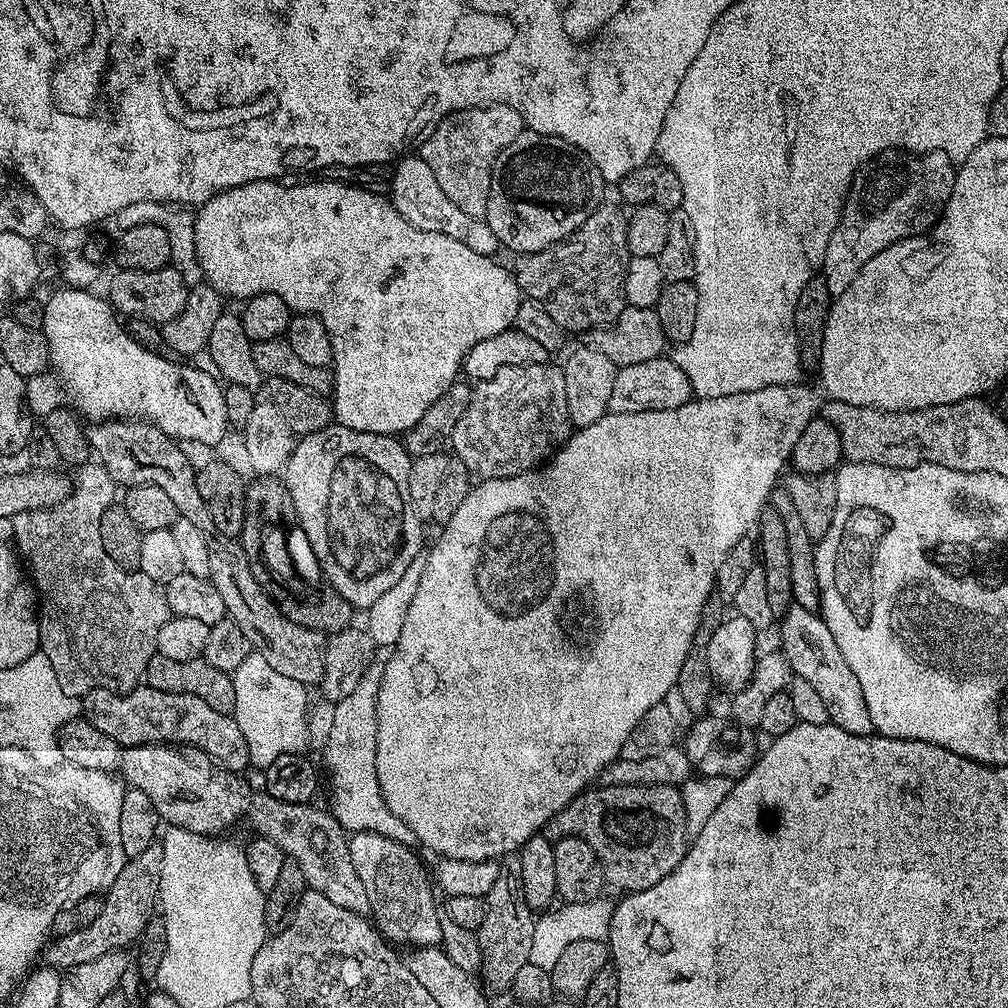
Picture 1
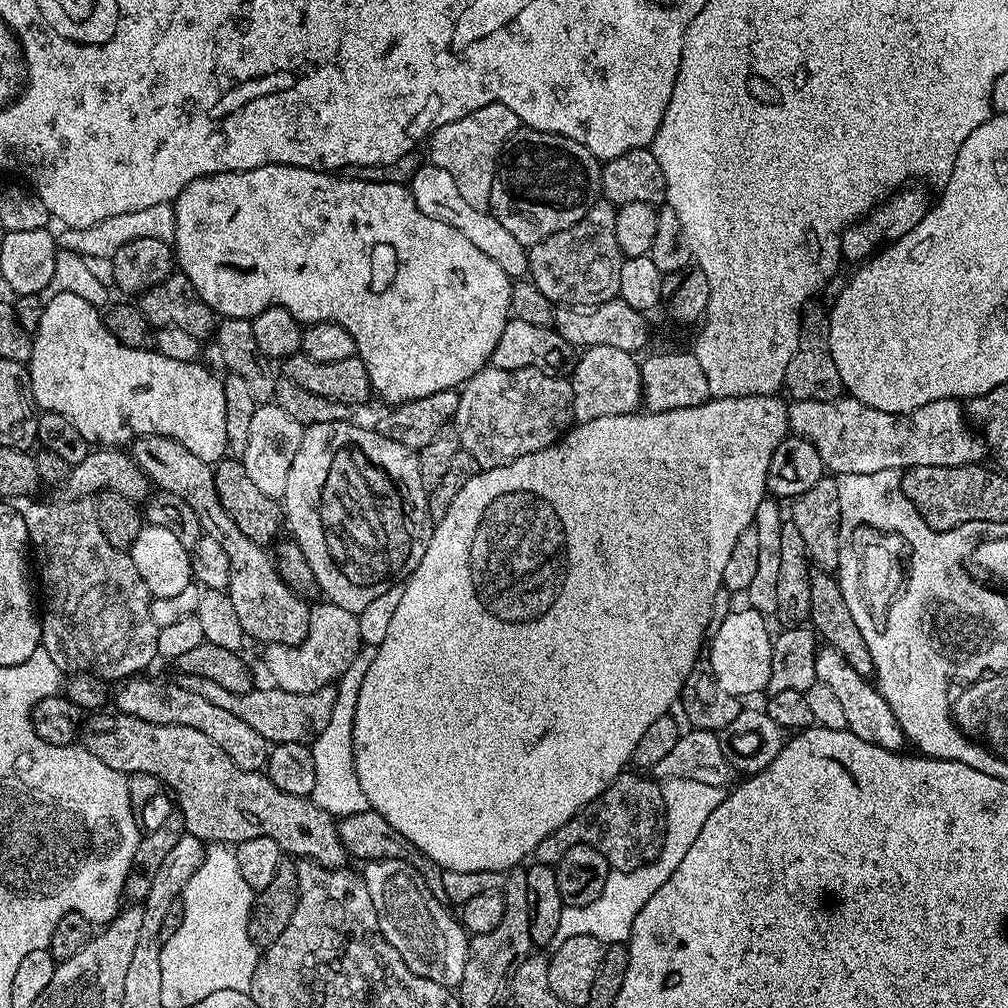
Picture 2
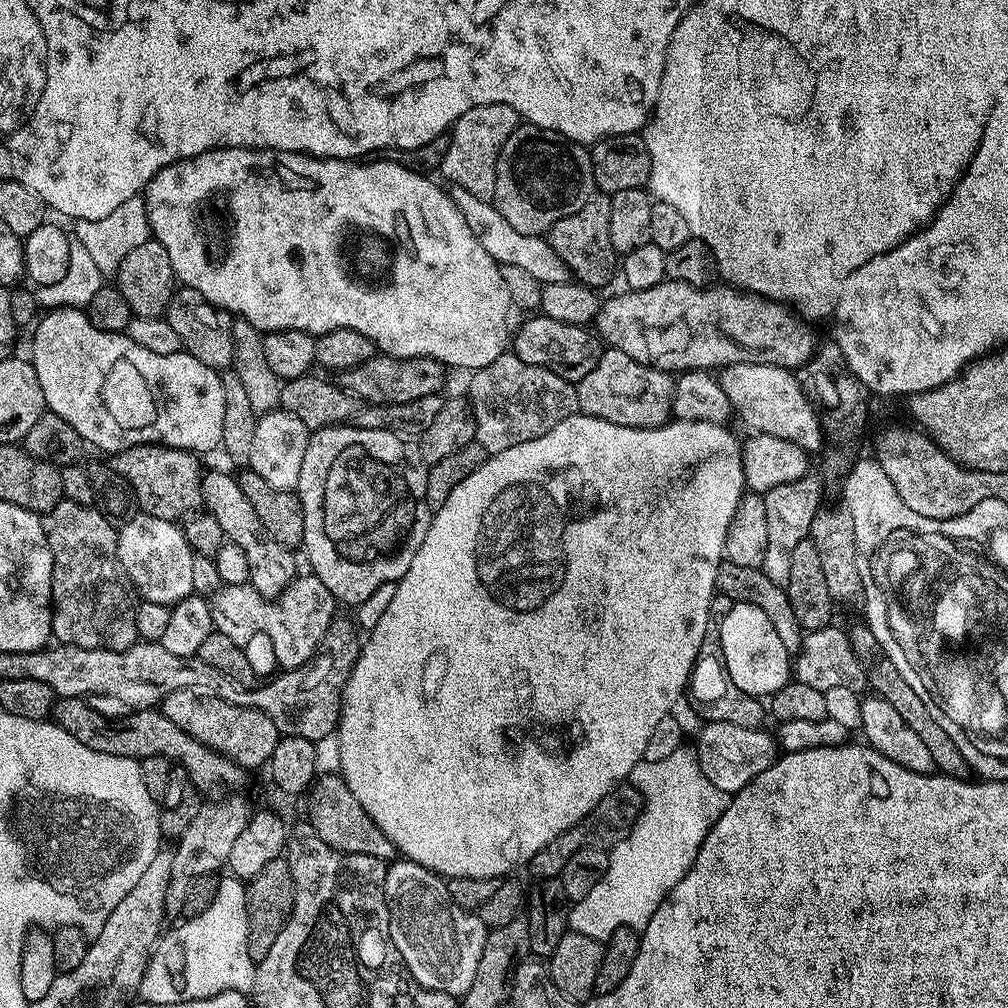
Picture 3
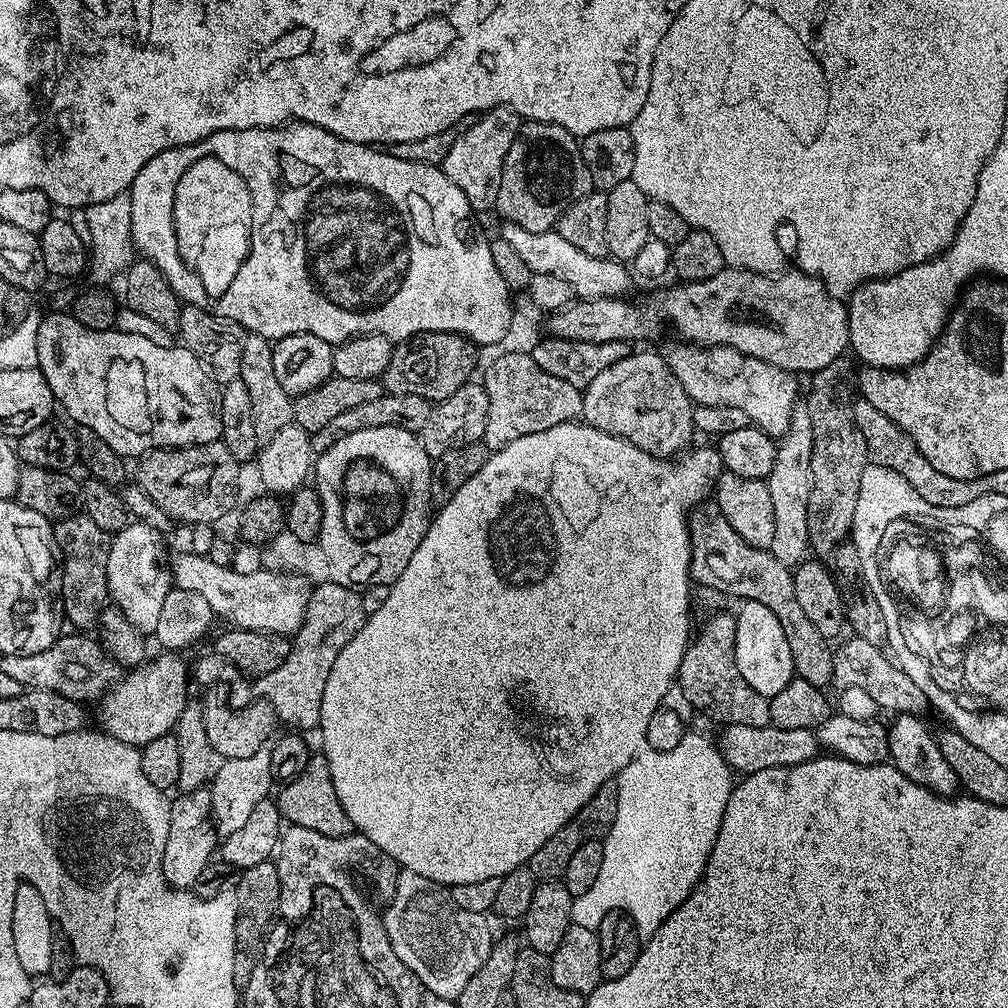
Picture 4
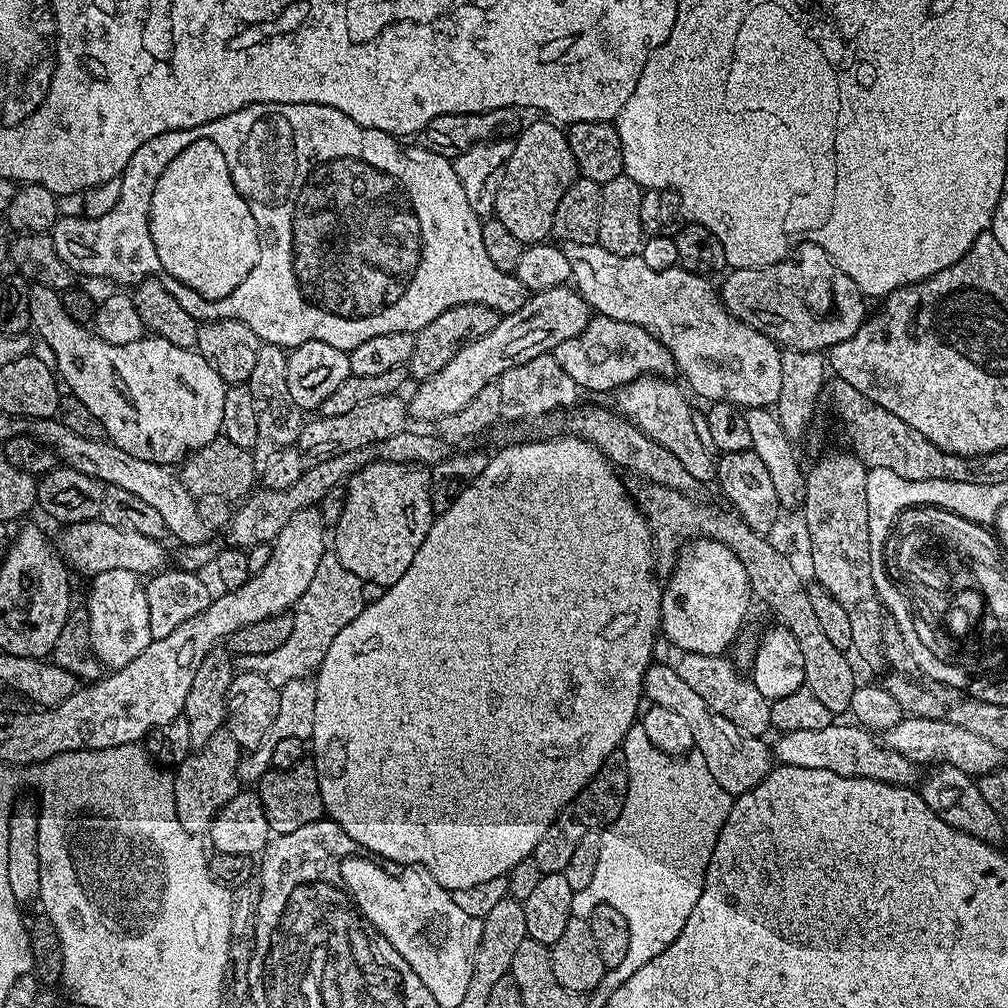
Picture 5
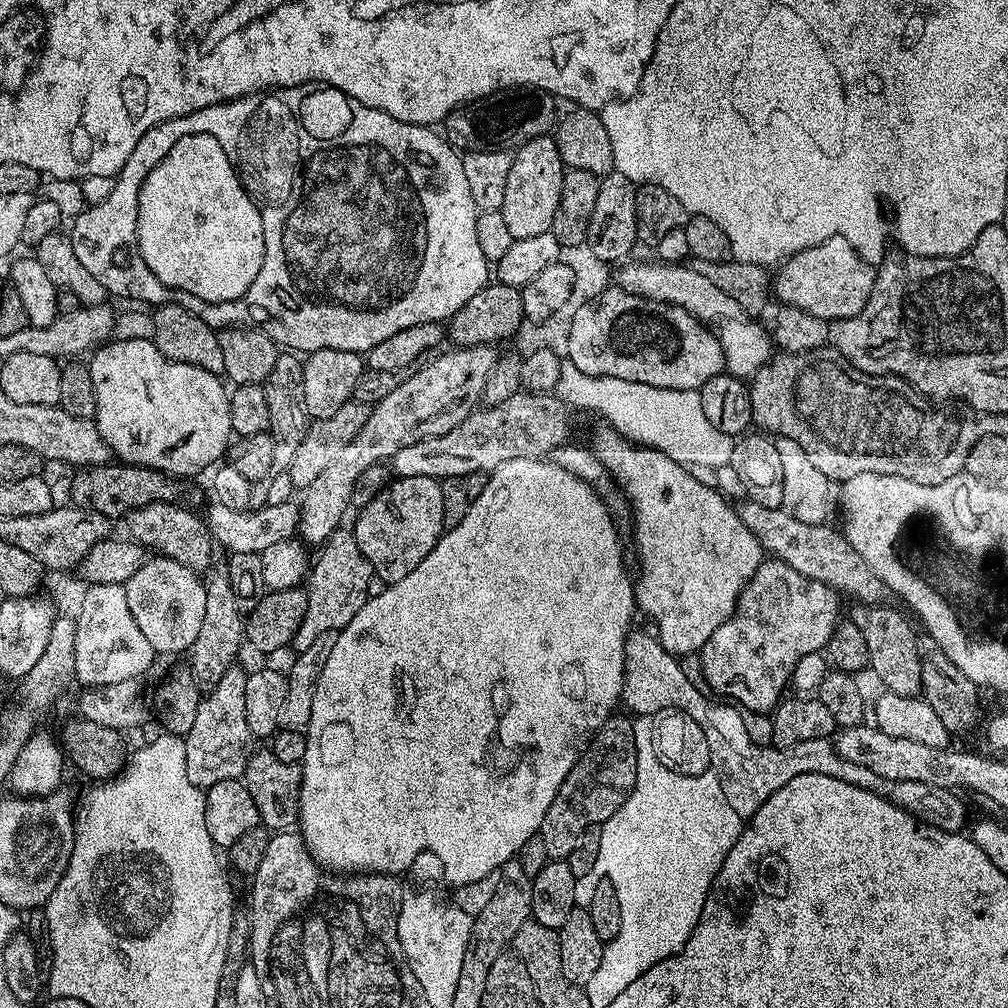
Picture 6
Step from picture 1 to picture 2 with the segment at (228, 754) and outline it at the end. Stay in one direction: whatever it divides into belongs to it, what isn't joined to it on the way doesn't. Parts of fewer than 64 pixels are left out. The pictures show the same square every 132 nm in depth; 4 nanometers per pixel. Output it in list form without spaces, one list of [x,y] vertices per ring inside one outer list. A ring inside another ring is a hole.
[[[128,678],[119,685],[116,692],[117,713],[125,716],[137,716],[146,722],[158,722],[170,726],[194,726],[194,730],[202,730],[206,738],[210,738],[226,754],[230,754],[230,762],[242,770],[261,771],[267,765],[270,741],[262,738],[258,730],[254,730],[238,718],[238,714],[230,714],[230,710],[222,710],[222,706],[214,706],[214,702],[202,698],[202,694],[194,694],[194,690],[186,690],[178,682],[167,684],[164,680],[140,680],[144,678]]]

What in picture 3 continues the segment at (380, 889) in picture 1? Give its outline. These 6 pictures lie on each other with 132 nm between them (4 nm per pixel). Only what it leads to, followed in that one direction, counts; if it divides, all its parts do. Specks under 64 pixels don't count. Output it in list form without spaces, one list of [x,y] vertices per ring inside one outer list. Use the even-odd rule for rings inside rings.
[[[403,858],[388,864],[388,873],[384,879],[384,901],[388,903],[388,934],[392,937],[392,944],[398,950],[409,976],[424,988],[462,997],[473,985],[478,960],[482,957],[489,933],[479,915],[475,911],[459,908],[450,898],[447,883],[435,872]]]

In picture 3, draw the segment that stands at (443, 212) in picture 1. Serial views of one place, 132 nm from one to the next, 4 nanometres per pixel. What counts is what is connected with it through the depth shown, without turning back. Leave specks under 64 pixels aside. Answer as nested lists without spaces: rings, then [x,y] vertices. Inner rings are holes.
[[[457,187],[451,189],[450,195],[454,206],[462,214],[462,218],[466,218],[466,226],[470,226],[470,230],[474,230],[474,238],[478,238],[478,242],[482,242],[486,254],[490,254],[490,258],[494,258],[497,264],[519,266],[532,277],[538,278],[538,282],[543,285],[566,282],[570,279],[567,266],[562,262],[562,258],[558,258],[558,254],[554,254],[554,250],[544,236],[531,236],[514,230],[514,226],[510,226],[510,222],[506,222],[506,218],[502,218],[502,214],[496,209],[492,200],[474,198],[474,194],[469,194],[467,190]]]

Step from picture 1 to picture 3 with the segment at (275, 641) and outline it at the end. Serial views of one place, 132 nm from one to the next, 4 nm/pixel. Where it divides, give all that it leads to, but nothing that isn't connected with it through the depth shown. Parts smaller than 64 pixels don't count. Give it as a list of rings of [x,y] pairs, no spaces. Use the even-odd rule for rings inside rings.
[[[205,471],[200,478],[200,499],[207,511],[222,526],[225,537],[246,554],[246,566],[249,567],[248,583],[258,594],[265,598],[278,598],[288,589],[289,584],[297,579],[296,560],[293,549],[284,548],[274,538],[266,534],[262,522],[258,522],[258,514],[254,514],[254,506],[246,502],[239,481],[235,475],[227,476],[224,472]]]

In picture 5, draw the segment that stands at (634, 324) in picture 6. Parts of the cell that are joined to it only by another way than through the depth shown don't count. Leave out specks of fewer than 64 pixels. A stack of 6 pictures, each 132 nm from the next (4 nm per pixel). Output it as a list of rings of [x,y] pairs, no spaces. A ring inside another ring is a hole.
[[[593,315],[586,330],[578,334],[578,338],[570,338],[570,342],[562,342],[554,353],[556,360],[574,378],[577,389],[588,392],[608,392],[619,390],[631,380],[639,376],[662,376],[672,378],[678,369],[670,350],[659,338],[645,330],[642,326],[634,326],[630,322],[618,322],[609,316]]]

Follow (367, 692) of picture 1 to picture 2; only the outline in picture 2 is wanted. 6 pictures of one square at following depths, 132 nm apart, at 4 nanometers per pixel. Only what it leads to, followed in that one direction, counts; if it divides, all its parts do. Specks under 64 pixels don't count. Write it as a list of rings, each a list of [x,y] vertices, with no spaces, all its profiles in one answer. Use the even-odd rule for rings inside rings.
[[[363,643],[354,661],[346,668],[335,685],[335,702],[333,713],[326,722],[326,727],[311,743],[314,754],[314,790],[311,799],[320,809],[326,810],[334,818],[343,818],[354,813],[367,811],[368,799],[358,783],[357,772],[353,766],[353,724],[354,713],[358,704],[358,693],[362,681],[370,670],[371,663],[377,657],[378,646]]]

